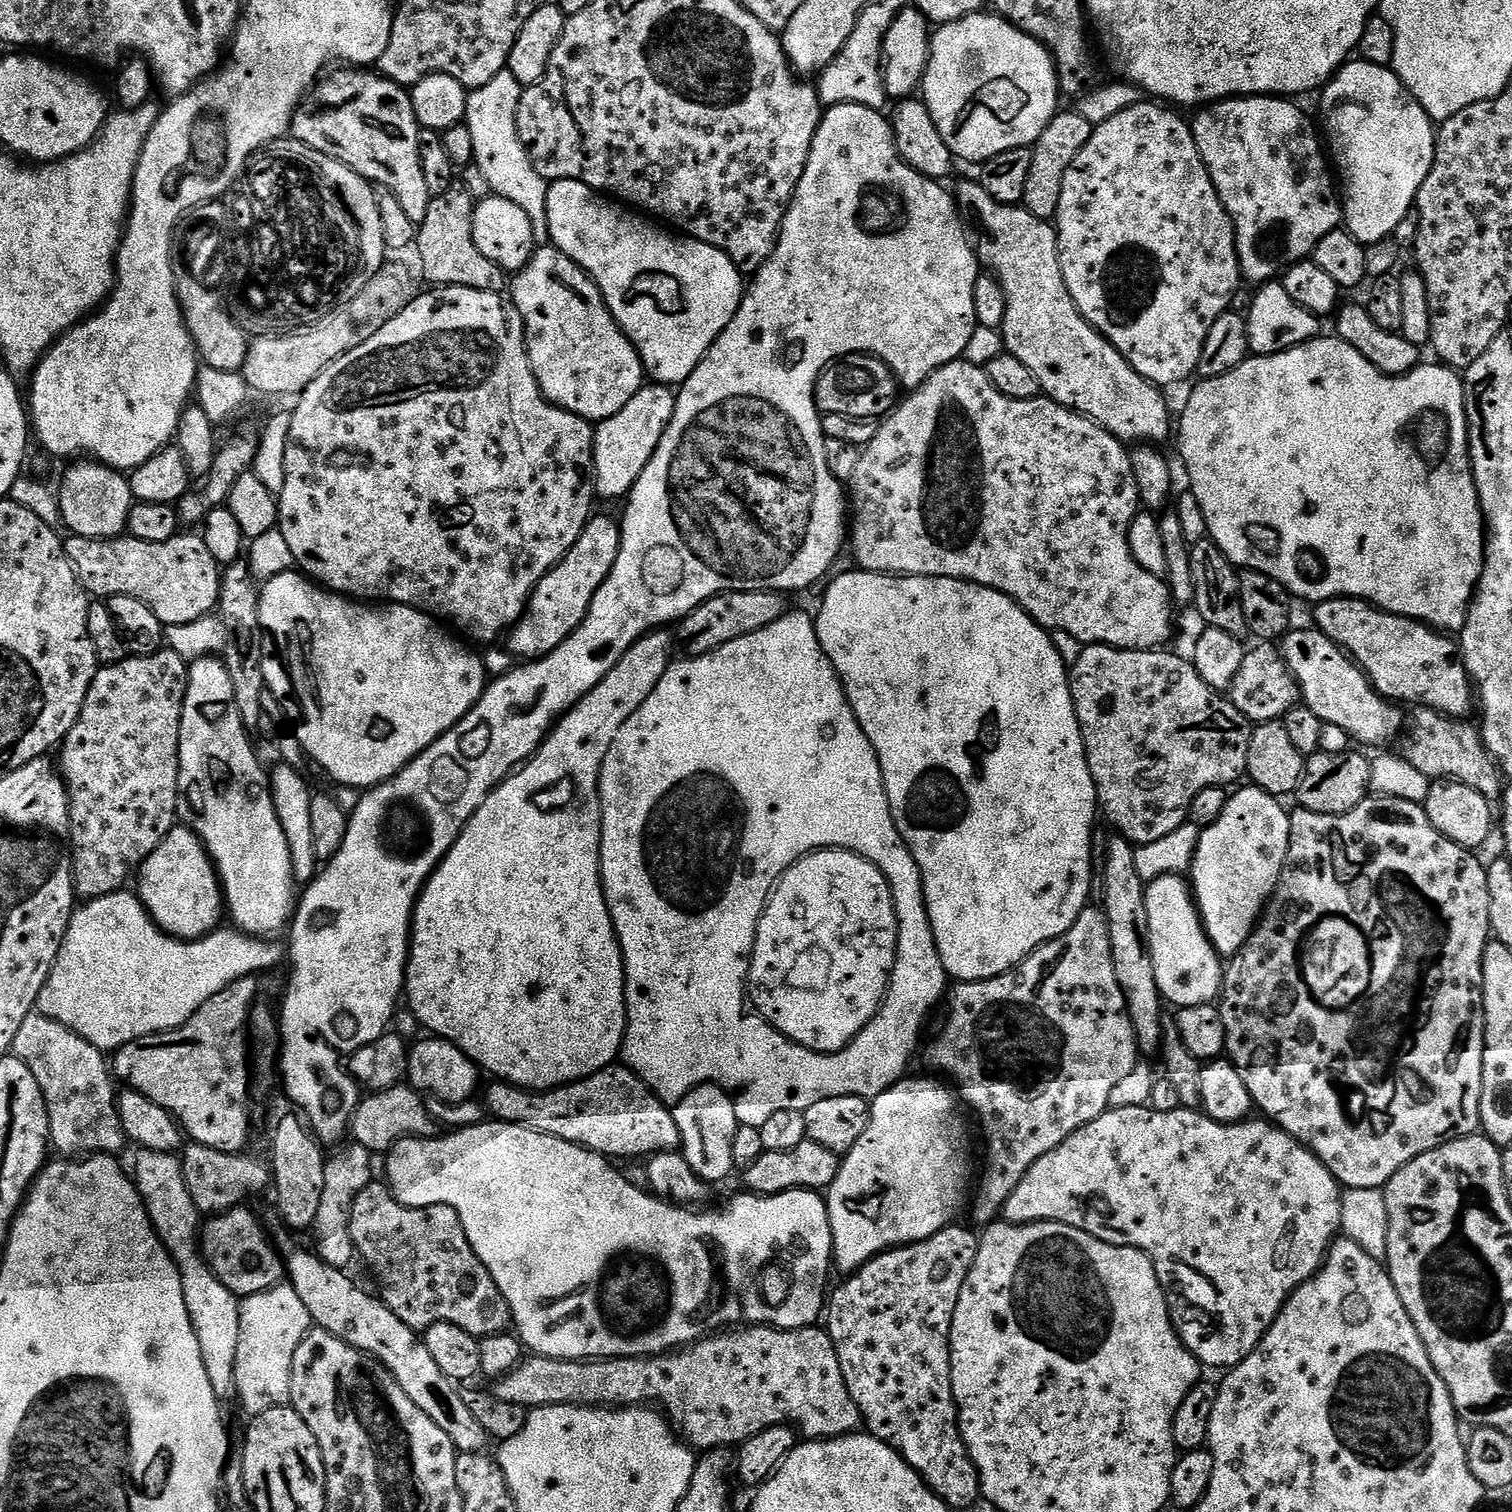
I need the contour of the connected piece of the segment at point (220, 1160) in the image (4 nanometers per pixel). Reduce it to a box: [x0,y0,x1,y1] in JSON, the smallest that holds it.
[180,1143,270,1218]

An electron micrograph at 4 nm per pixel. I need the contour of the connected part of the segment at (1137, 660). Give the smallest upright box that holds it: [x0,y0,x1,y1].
[1068,644,1253,846]

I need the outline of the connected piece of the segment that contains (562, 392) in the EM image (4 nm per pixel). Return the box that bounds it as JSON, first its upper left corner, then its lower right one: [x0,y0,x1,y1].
[510,246,646,422]

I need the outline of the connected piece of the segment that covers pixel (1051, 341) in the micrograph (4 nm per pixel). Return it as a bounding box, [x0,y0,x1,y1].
[954,180,1174,442]

